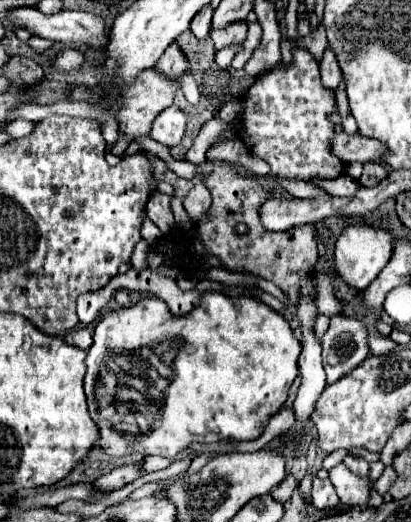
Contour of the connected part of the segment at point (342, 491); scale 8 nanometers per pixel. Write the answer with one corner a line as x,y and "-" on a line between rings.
338,464
330,470
330,482
334,484
340,502
346,506
364,506
368,502
370,482
350,472
346,464

